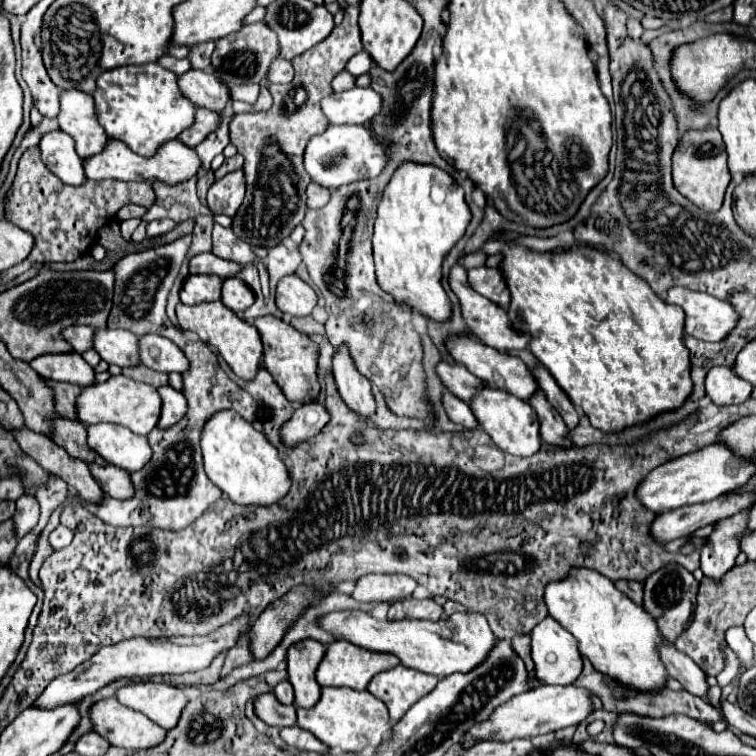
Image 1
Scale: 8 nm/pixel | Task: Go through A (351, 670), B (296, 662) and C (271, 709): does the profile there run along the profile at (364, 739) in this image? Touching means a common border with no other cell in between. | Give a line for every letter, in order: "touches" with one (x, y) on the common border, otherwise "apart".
A: touches (344, 686)
B: touches (313, 704)
C: touches (295, 715)

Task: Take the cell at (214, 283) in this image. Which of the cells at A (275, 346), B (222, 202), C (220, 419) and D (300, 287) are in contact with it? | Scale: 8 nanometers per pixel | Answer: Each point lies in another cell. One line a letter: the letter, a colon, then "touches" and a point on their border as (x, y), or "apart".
A: apart
B: apart
C: apart
D: apart

